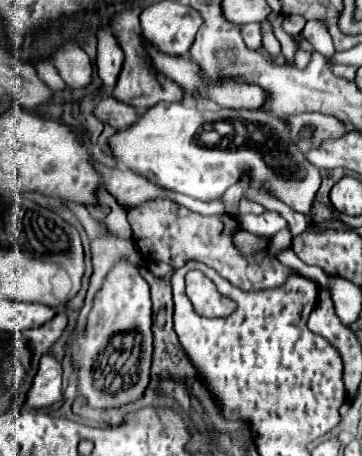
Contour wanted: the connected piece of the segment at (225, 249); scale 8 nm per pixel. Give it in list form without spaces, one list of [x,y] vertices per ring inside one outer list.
[[[166,198],[148,200],[128,211],[128,223],[132,227],[132,235],[140,247],[140,251],[156,261],[164,261],[170,267],[178,269],[184,265],[184,261],[194,259],[202,261],[204,265],[216,269],[224,279],[232,281],[242,291],[260,291],[268,289],[268,277],[270,287],[282,285],[286,277],[292,273],[292,269],[284,267],[280,261],[276,261],[268,249],[256,251],[252,255],[240,255],[240,249],[235,247],[234,235],[242,229],[238,221],[232,215],[212,215],[204,217],[198,213],[192,213],[186,207]]]

